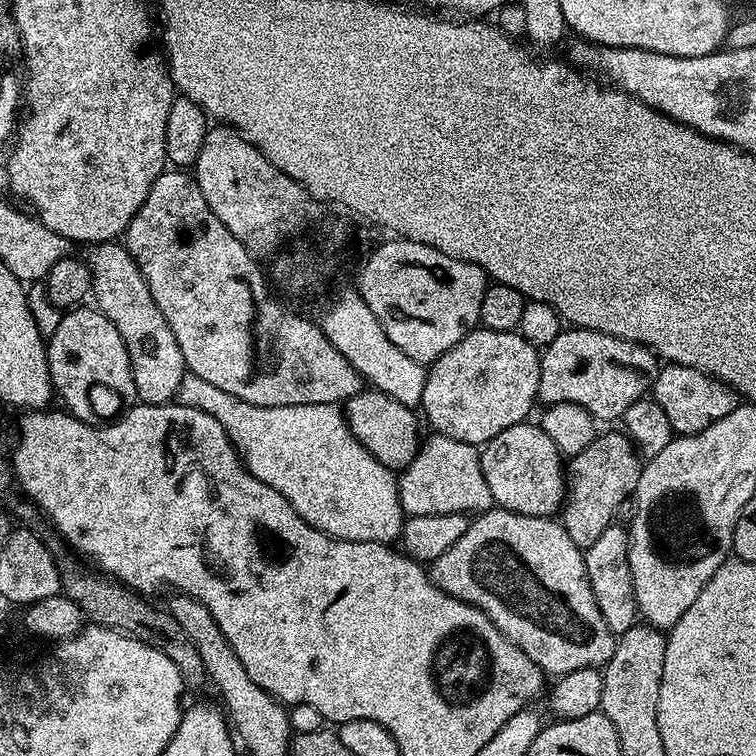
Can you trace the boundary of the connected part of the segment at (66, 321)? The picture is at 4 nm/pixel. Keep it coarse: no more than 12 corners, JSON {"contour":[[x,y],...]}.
{"contour":[[99,308],[65,311],[47,346],[61,405],[97,423],[92,387],[137,399],[132,363]]}

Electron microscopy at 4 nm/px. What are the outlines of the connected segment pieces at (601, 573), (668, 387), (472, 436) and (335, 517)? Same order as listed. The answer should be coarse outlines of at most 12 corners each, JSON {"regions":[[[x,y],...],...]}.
{"regions":[[[628,529],[583,549],[594,602],[616,637],[638,624]],[[665,363],[650,396],[673,433],[698,434],[738,397],[702,370]],[[477,326],[427,369],[431,431],[483,446],[538,404],[540,352]],[[337,405],[262,408],[246,462],[333,540],[401,539],[397,473]]]}

